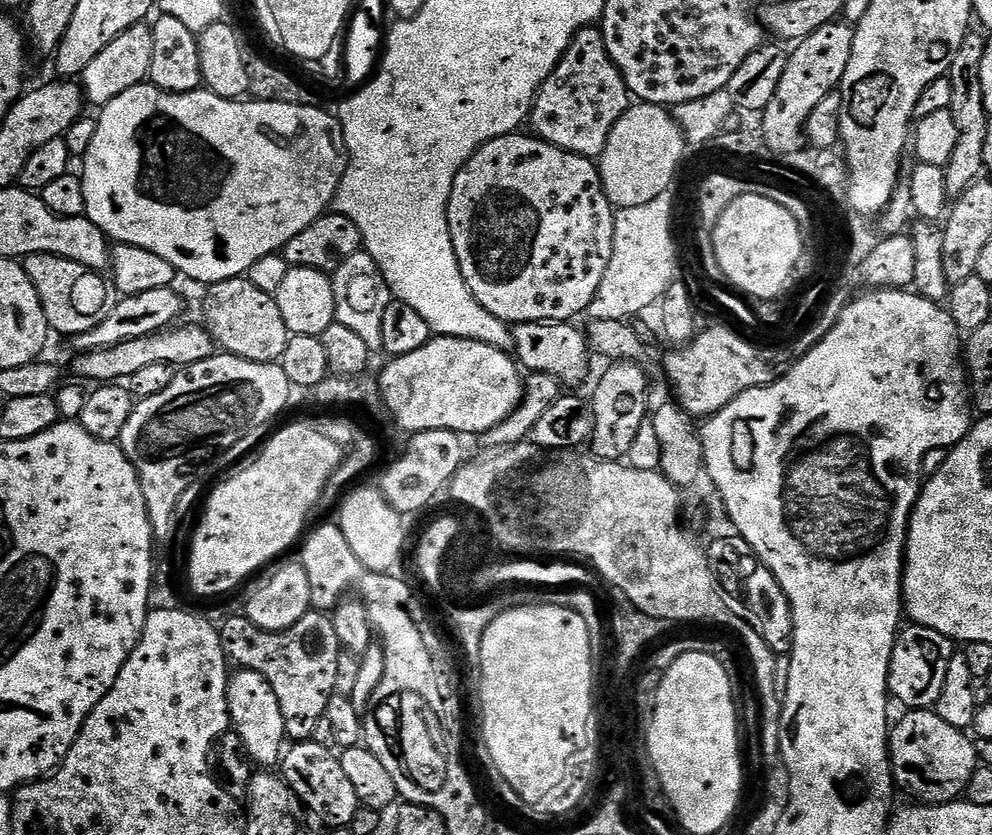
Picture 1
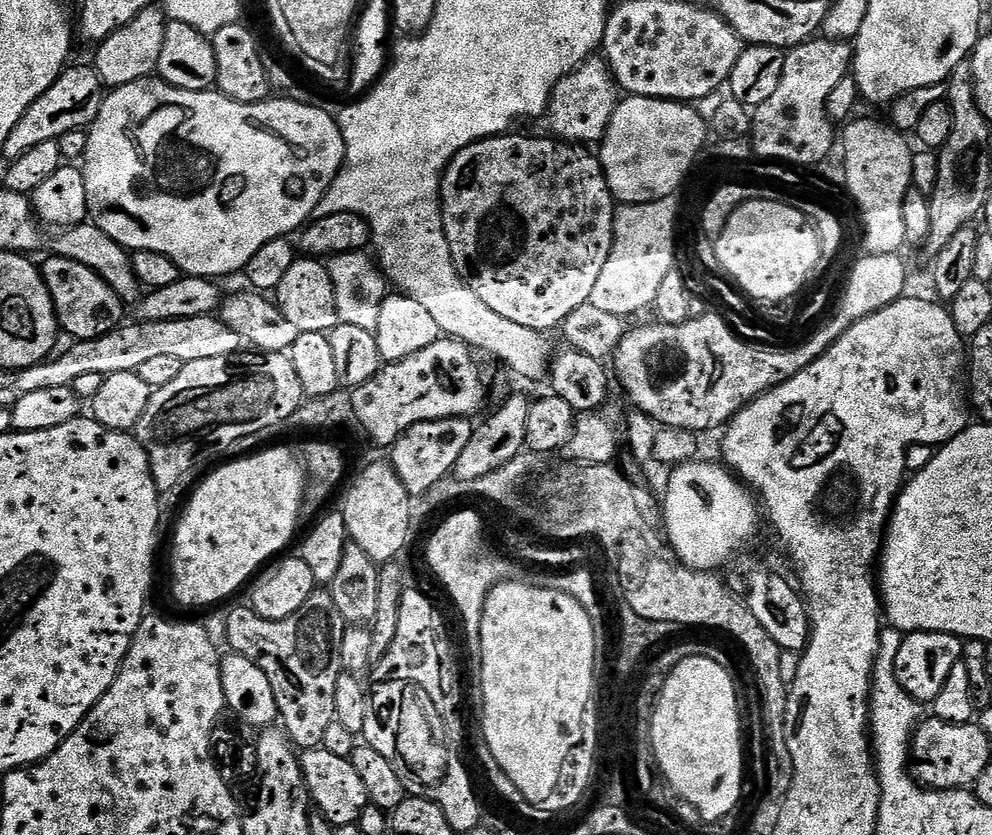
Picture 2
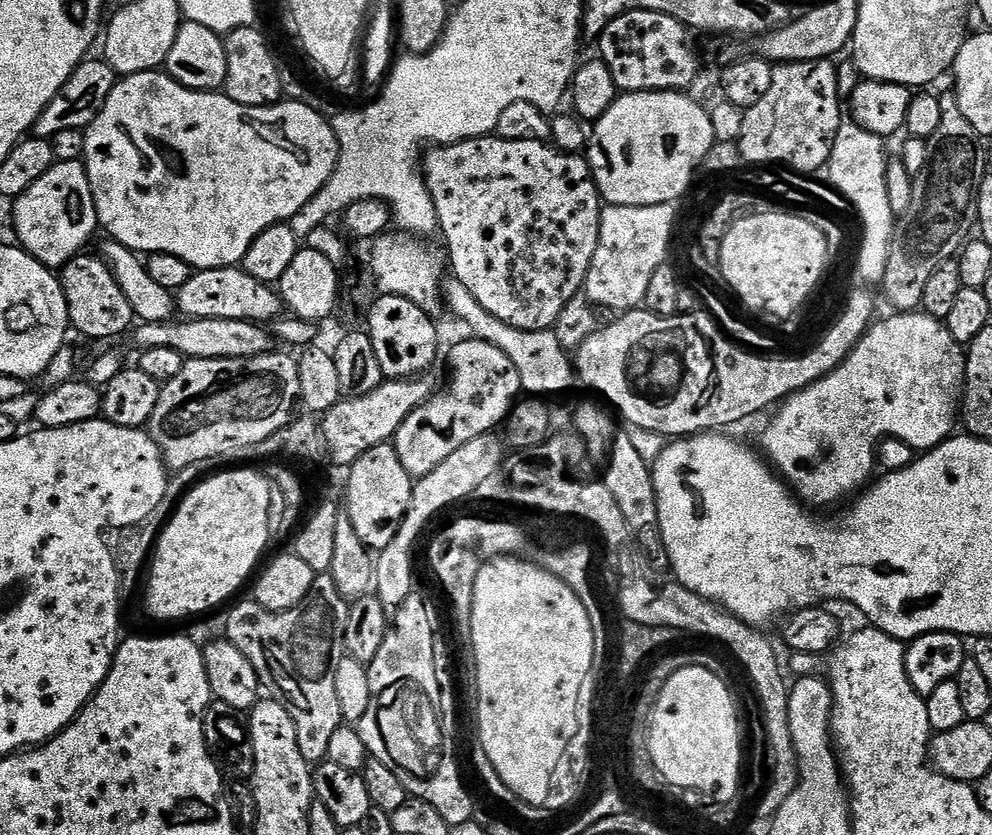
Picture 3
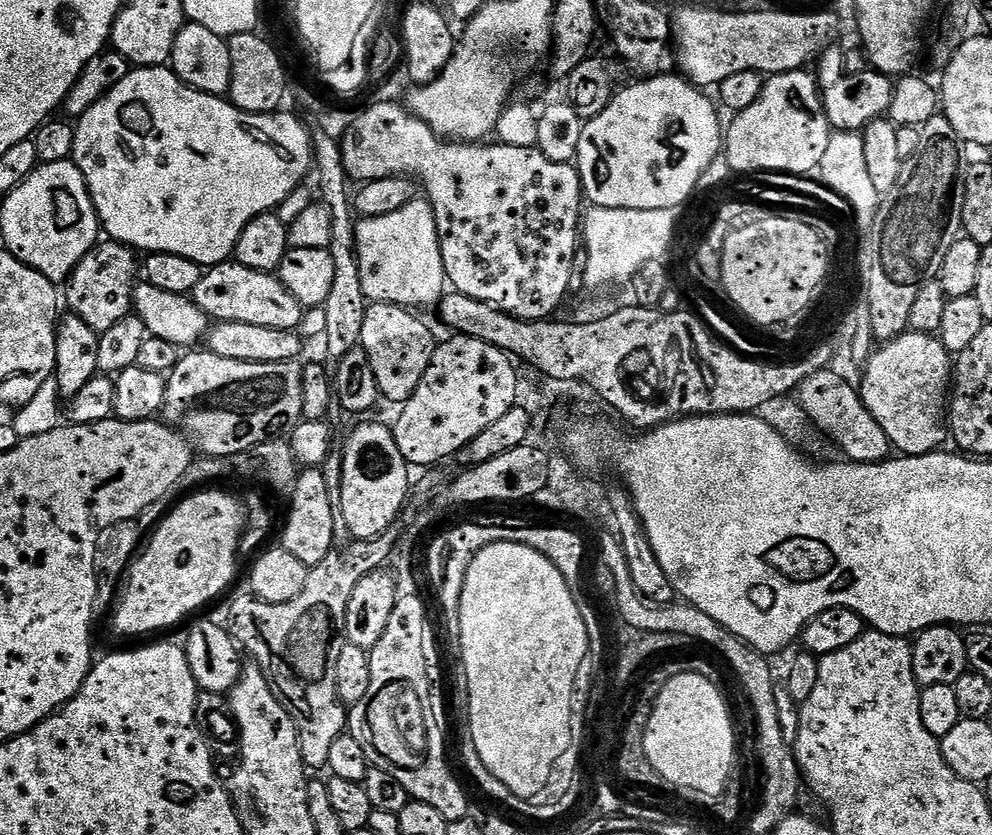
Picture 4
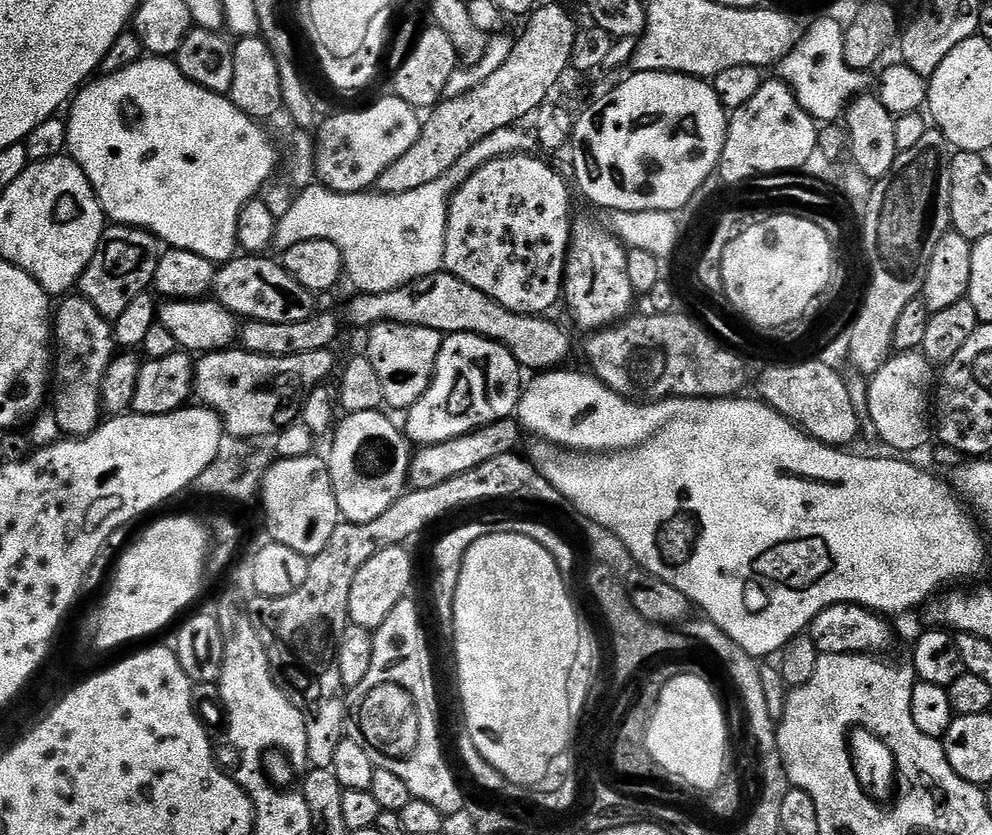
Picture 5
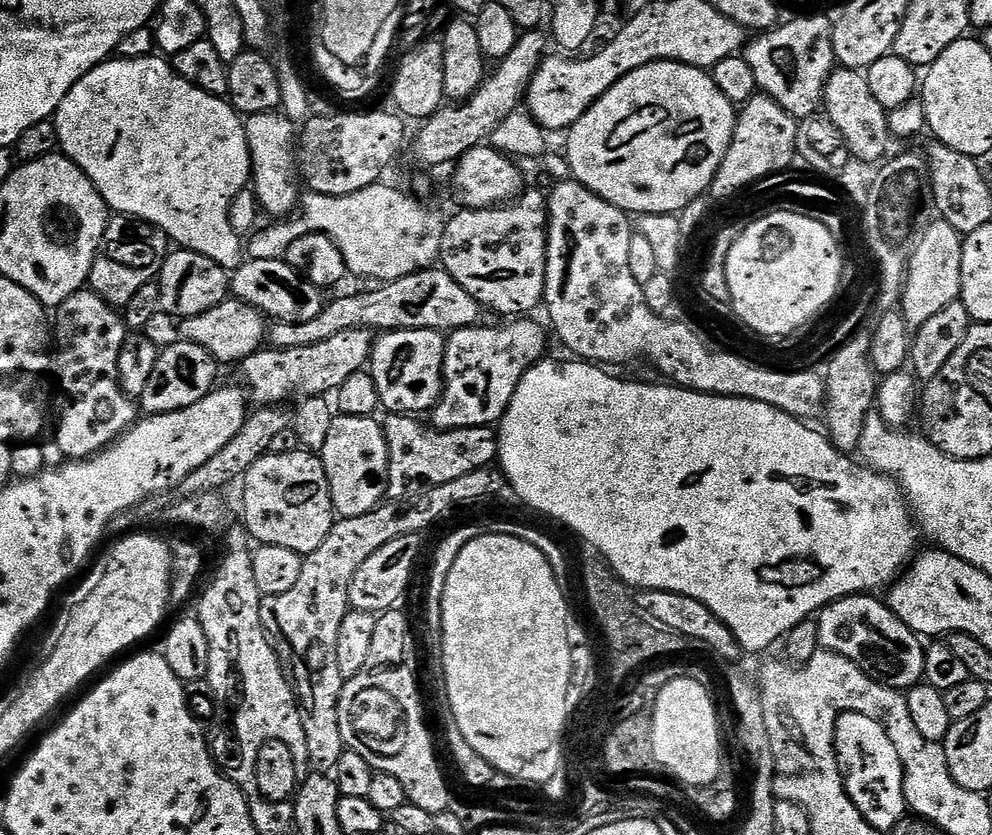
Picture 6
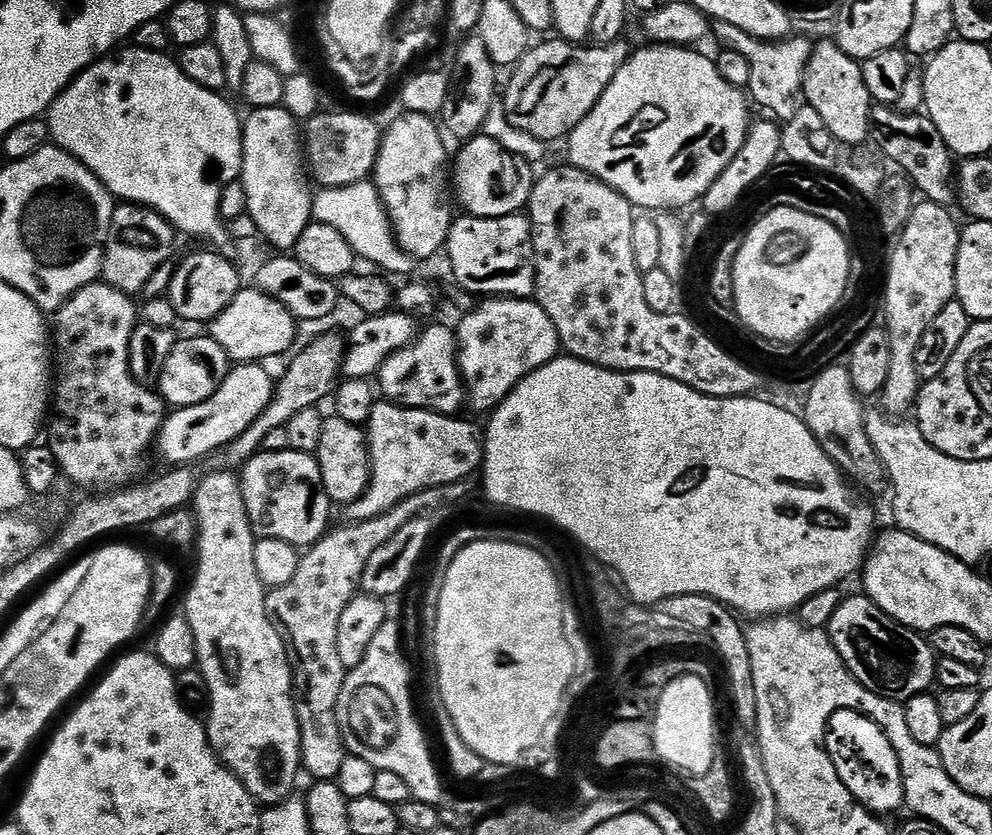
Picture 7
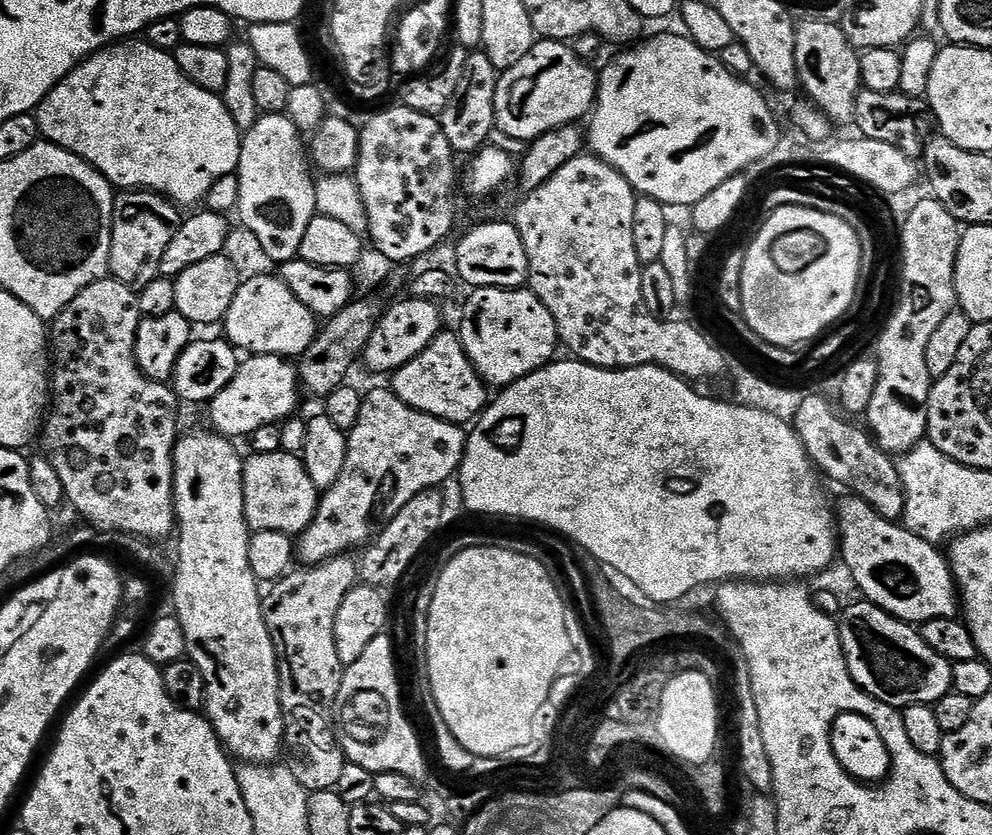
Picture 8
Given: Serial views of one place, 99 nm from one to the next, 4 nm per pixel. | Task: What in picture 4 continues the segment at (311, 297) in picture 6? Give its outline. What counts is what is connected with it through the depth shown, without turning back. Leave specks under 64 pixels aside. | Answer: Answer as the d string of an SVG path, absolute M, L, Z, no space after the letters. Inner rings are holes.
M235 262L211 265L191 292L196 305L213 321L250 322L250 326L274 326L278 330L299 329L305 309L286 290L279 275L250 270Z

